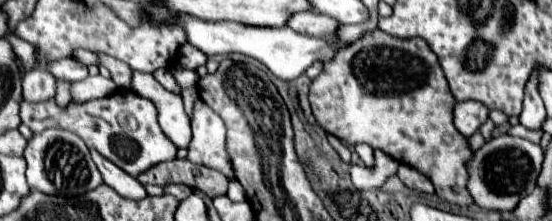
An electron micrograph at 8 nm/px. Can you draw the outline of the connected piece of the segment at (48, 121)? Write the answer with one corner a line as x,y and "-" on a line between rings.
118,89
104,99
94,99
80,105
70,103
66,109
60,109
54,99
44,103
22,101
20,117
22,123
26,123
34,133
40,133
48,127
62,127
80,135
88,147
94,147
100,155
116,163
132,177
140,175
144,169
150,169
152,165
176,159
178,151
178,147
172,145
172,141
168,141
168,137
160,129
156,121
156,107
152,105
152,101
124,89

